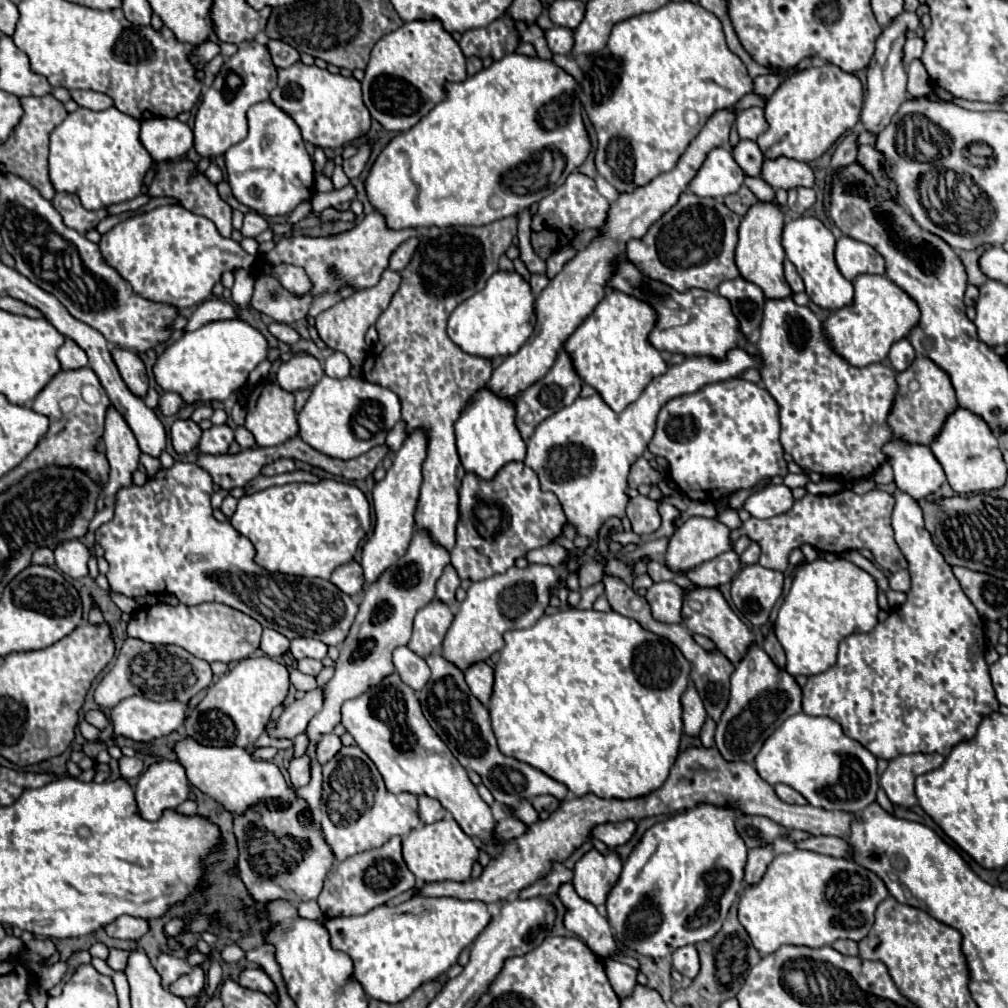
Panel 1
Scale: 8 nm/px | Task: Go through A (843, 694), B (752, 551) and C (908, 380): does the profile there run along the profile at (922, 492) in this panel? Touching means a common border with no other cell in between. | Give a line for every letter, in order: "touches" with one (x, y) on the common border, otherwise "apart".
A: touches (909, 495)
B: apart
C: touches (910, 443)

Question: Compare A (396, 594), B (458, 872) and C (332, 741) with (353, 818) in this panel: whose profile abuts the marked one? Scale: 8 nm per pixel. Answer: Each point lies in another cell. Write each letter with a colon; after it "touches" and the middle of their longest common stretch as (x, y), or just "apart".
A: touches (322, 788)
B: touches (411, 830)
C: touches (333, 756)

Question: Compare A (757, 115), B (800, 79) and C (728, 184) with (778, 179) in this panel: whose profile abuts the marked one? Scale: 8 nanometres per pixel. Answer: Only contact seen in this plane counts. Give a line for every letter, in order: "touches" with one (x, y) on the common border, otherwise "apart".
A: apart
B: touches (787, 157)
C: apart

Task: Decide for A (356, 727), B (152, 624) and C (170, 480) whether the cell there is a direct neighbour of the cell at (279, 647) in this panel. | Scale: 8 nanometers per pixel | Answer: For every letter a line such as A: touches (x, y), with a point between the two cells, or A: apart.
A: apart
B: touches (260, 640)
C: touches (279, 632)

